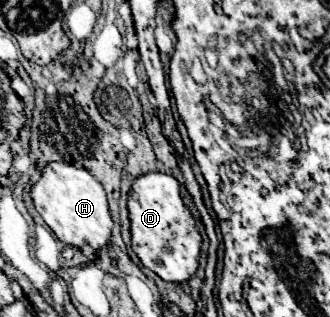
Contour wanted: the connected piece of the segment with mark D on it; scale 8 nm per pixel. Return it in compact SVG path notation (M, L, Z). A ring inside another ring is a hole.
M162 172L144 174L134 180L128 196L132 248L140 262L166 282L186 282L198 270L202 236L182 200L180 182Z

